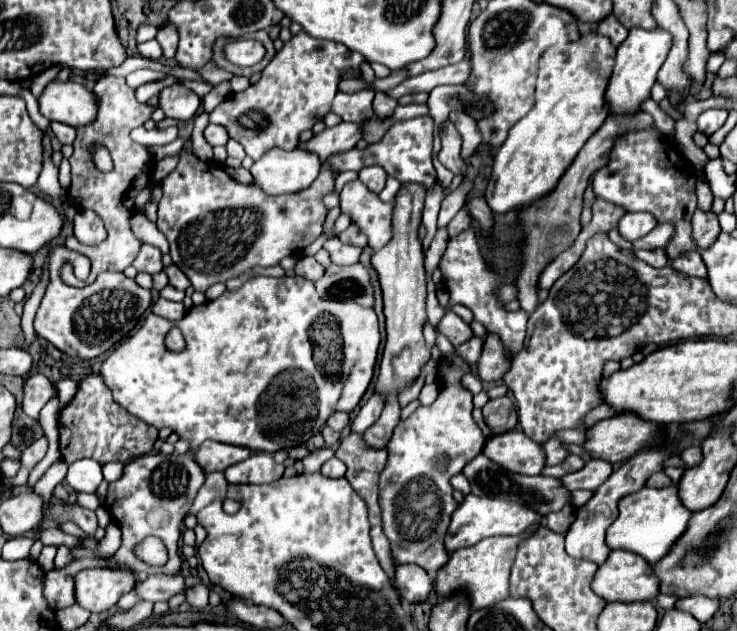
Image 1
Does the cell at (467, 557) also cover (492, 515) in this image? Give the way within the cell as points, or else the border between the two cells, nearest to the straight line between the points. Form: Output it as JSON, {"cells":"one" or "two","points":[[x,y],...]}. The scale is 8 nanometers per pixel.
{"cells":"two","points":[[449,554],[456,550],[473,546],[484,538],[522,534],[532,524],[539,521],[542,522]]}

